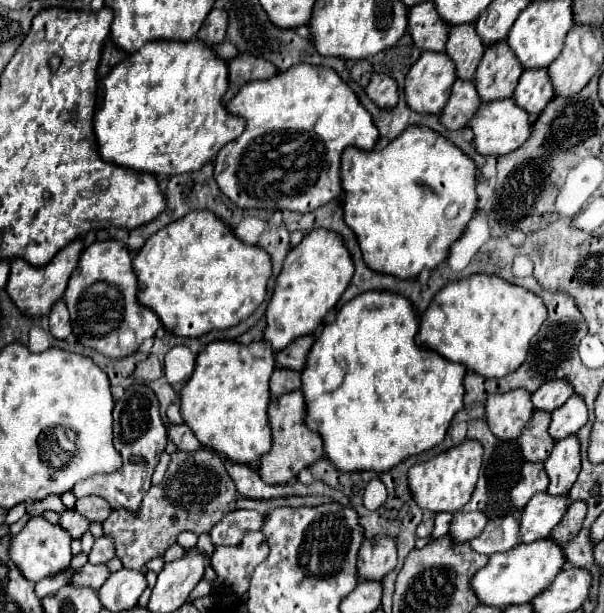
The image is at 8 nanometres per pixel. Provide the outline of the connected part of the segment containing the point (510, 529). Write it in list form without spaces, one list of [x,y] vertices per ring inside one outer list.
[[[511,510],[509,514],[501,518],[493,518],[487,522],[485,530],[471,540],[471,546],[479,554],[495,554],[495,552],[507,552],[509,548],[519,544],[519,522],[521,512]]]

